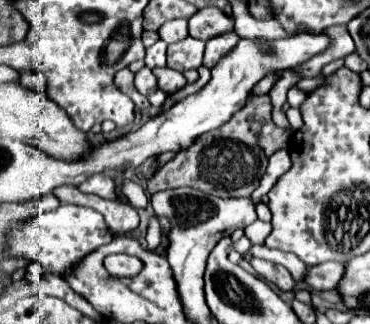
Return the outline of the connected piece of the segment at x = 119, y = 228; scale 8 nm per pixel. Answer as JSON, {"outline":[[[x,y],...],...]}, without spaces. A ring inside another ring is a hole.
{"outline":[[[85,194],[85,206],[95,206],[97,212],[103,214],[113,234],[127,234],[139,226],[137,210],[125,202],[109,202],[109,200]]]}

